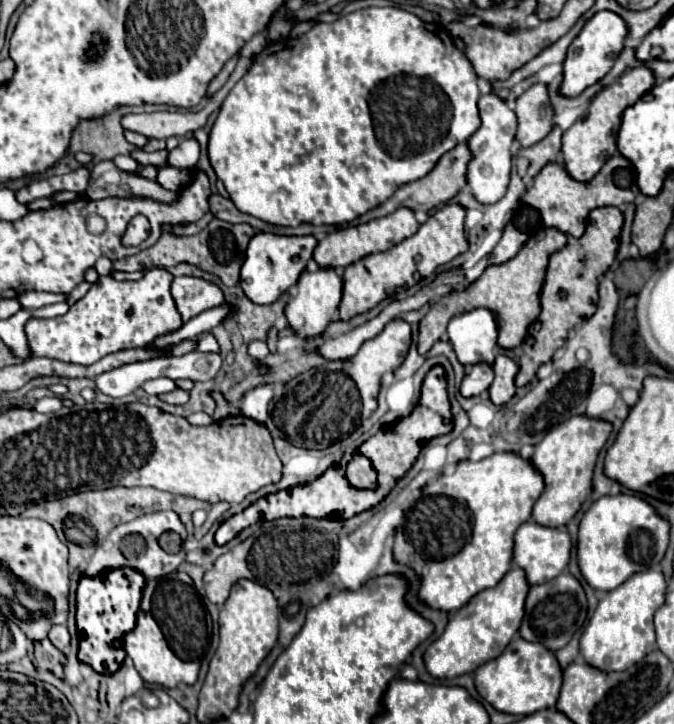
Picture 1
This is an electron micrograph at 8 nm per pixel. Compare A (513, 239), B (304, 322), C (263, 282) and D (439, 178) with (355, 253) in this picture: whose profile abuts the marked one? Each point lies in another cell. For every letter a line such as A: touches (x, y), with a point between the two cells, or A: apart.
A: apart
B: touches (328, 267)
C: touches (313, 250)
D: touches (383, 216)

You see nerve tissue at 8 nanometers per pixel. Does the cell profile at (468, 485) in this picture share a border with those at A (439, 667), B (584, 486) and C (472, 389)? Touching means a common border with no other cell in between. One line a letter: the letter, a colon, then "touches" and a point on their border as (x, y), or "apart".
A: touches (482, 590)
B: touches (544, 484)
C: apart

